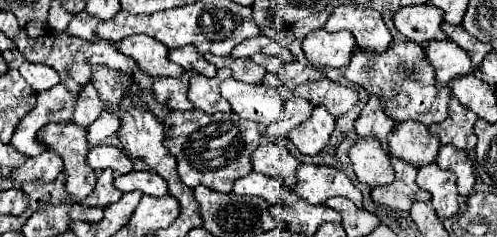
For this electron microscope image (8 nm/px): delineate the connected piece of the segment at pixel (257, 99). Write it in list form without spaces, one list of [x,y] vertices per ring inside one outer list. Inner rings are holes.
[[[230,78],[220,84],[220,94],[230,102],[236,114],[264,126],[278,122],[284,108],[278,90],[264,84],[242,84]]]

